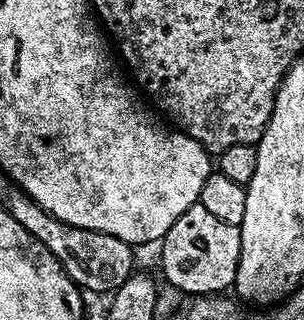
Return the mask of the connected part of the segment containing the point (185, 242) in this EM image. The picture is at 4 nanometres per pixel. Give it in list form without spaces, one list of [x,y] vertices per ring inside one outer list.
[[[195,205],[187,208],[160,239],[161,270],[165,278],[185,296],[220,294],[233,285],[241,251],[241,231],[231,224],[223,224],[211,216],[207,208]]]

